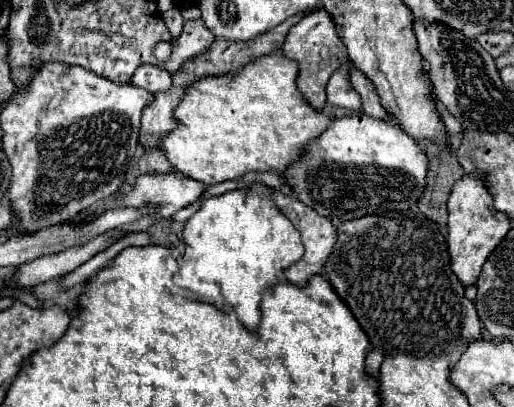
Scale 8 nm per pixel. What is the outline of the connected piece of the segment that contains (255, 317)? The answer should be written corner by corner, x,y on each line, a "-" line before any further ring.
252,183
252,187
208,197
200,205
200,209
184,223
182,239
184,239
186,253
184,253
184,263
180,271
174,275
174,283
198,297
204,297
212,305
216,301
218,307
232,309
236,317
244,323
244,327
252,331
258,327
258,321
260,321
258,307
260,307
260,297
264,289
278,283
282,279
282,269
296,263
304,255
298,229
274,205
268,187
258,183

